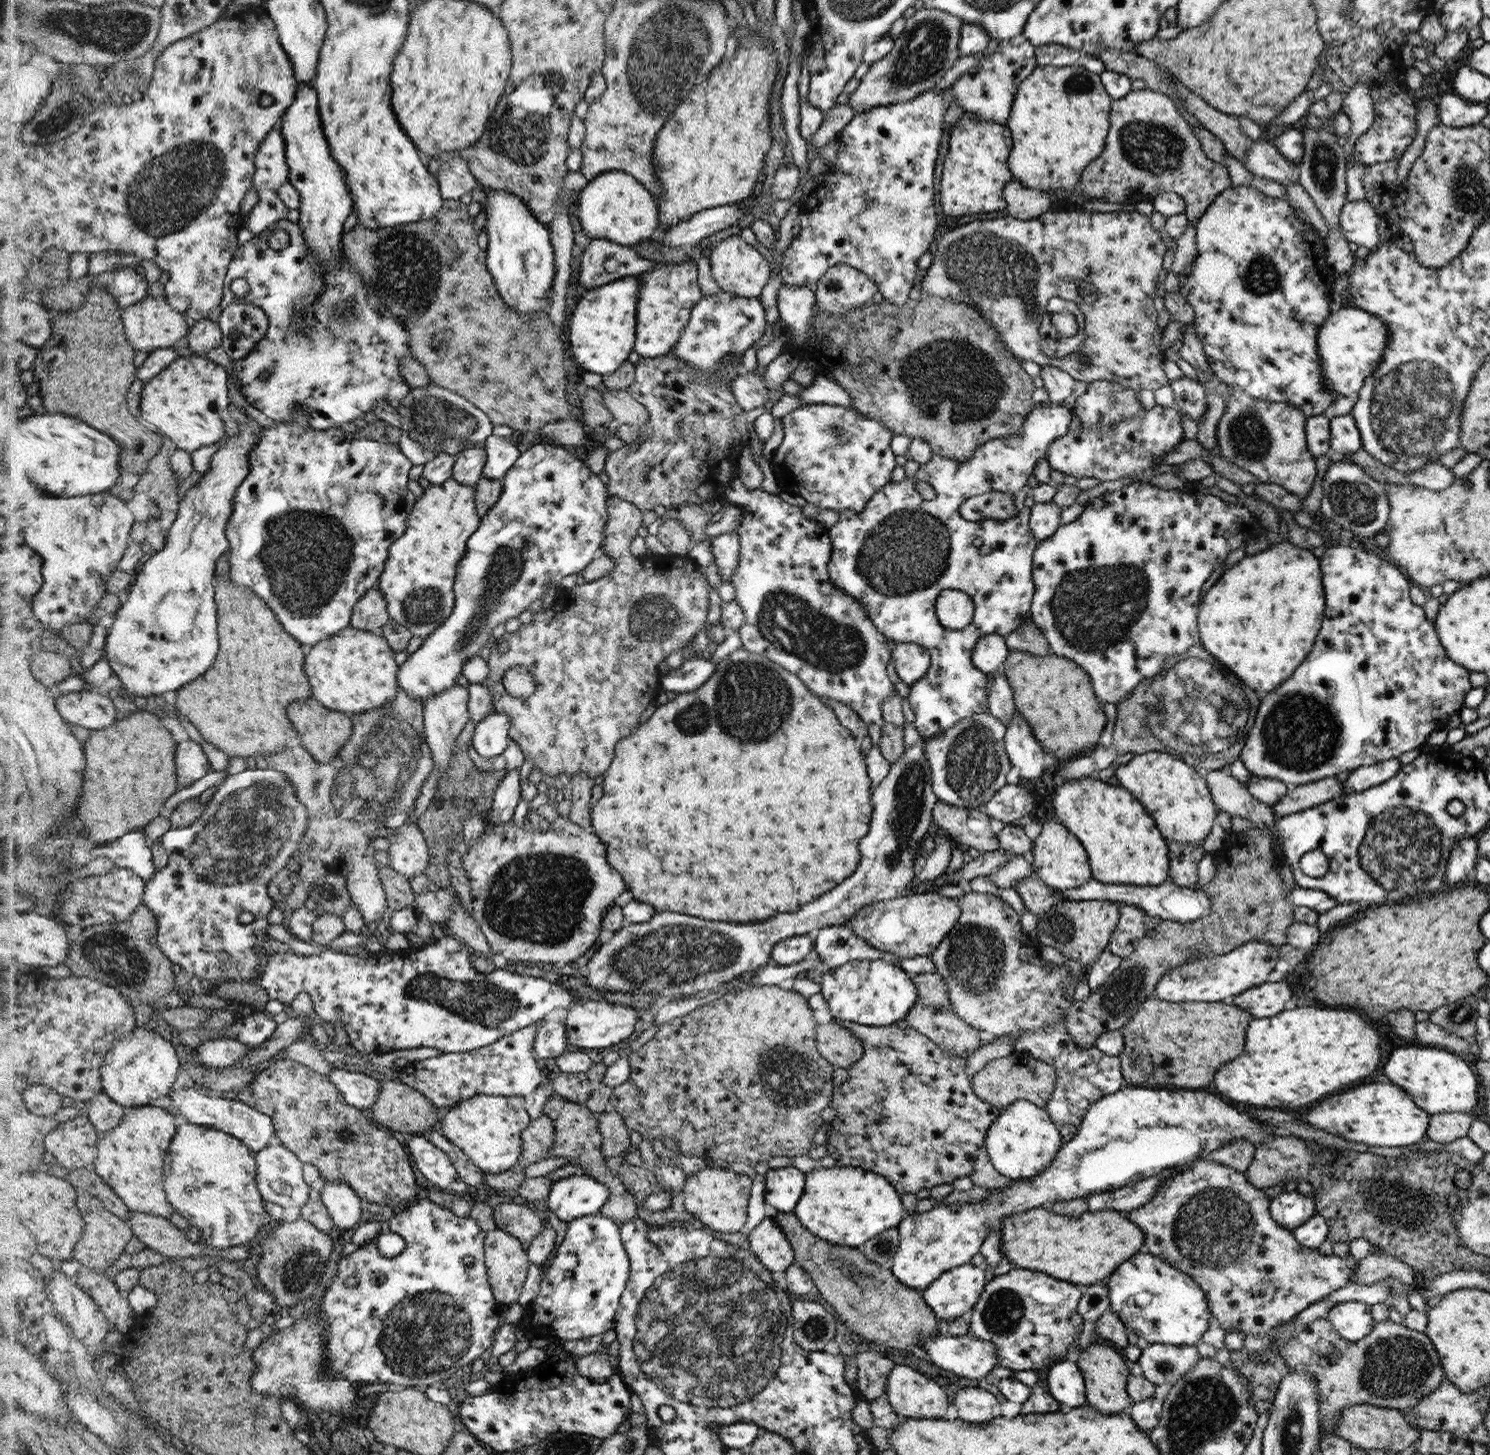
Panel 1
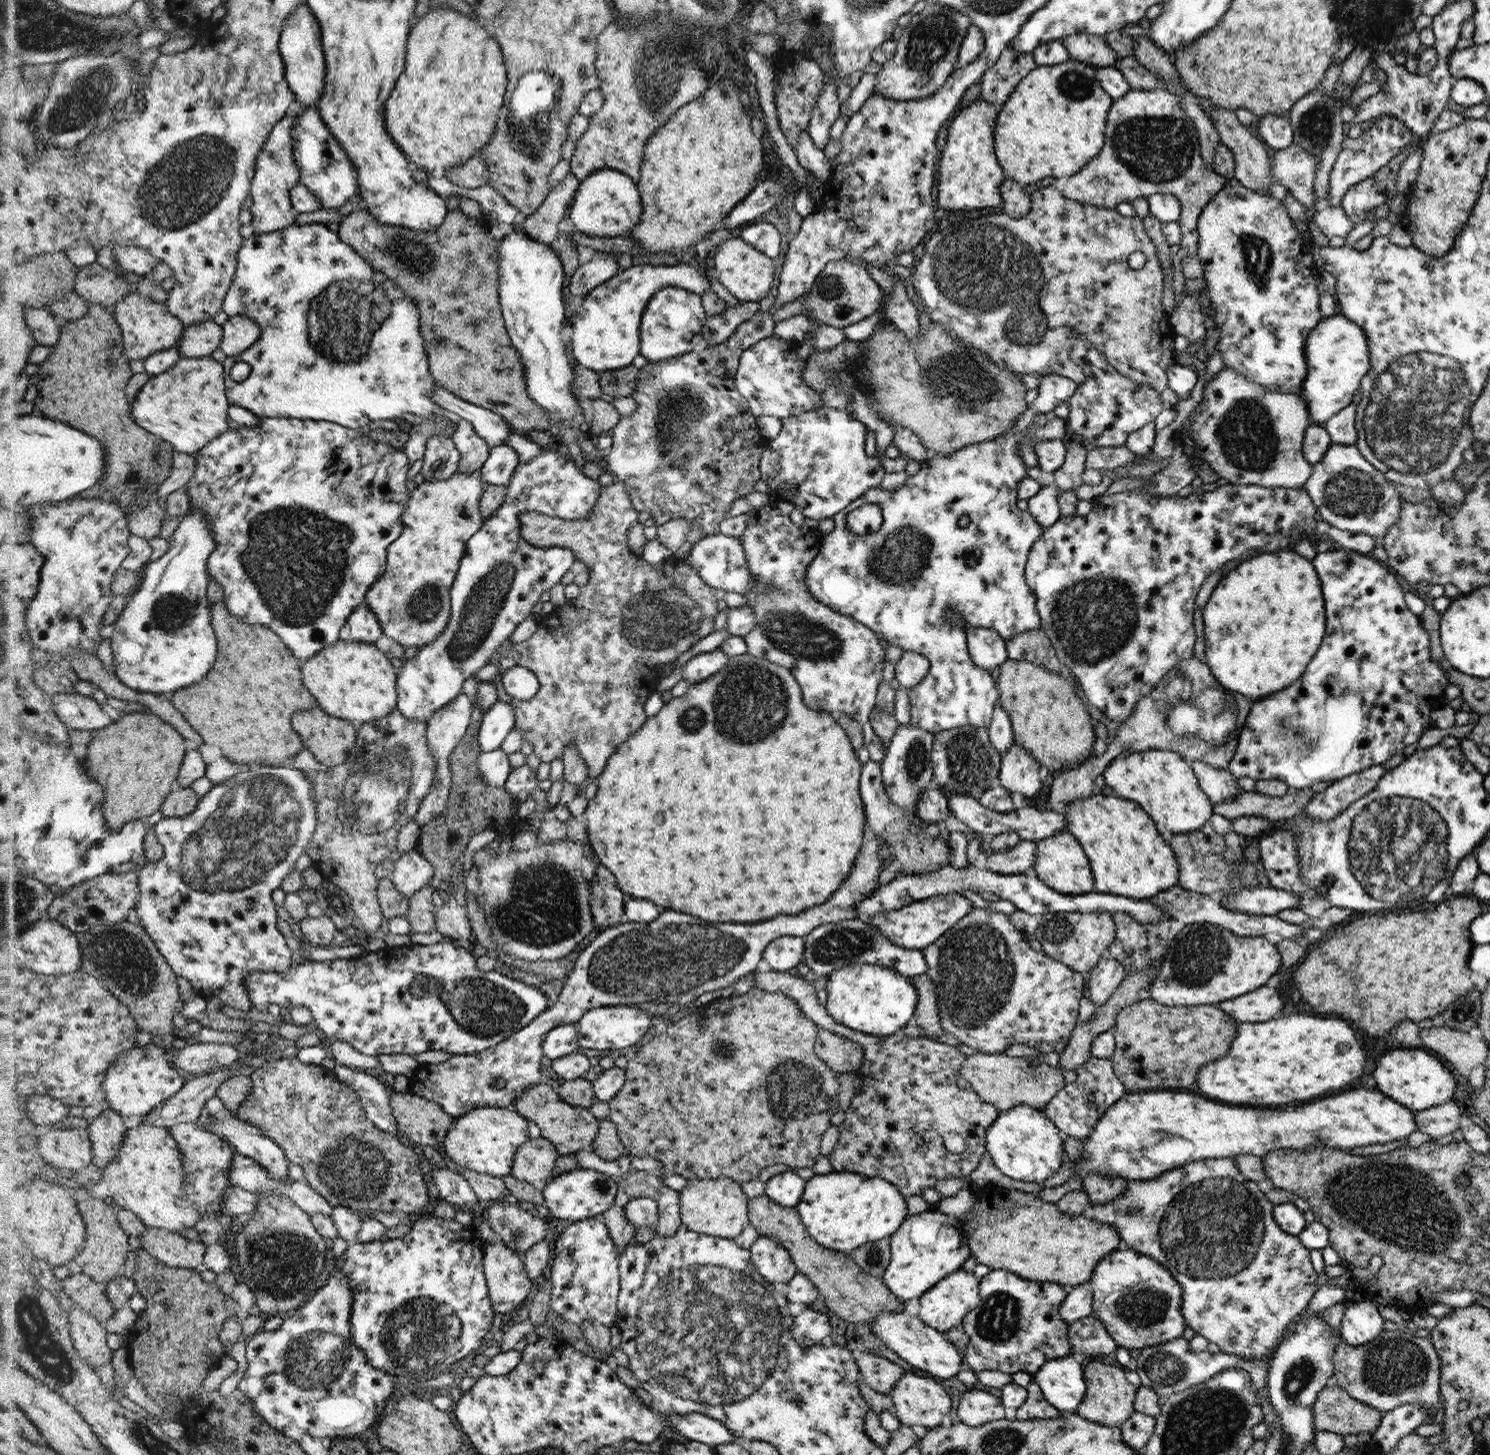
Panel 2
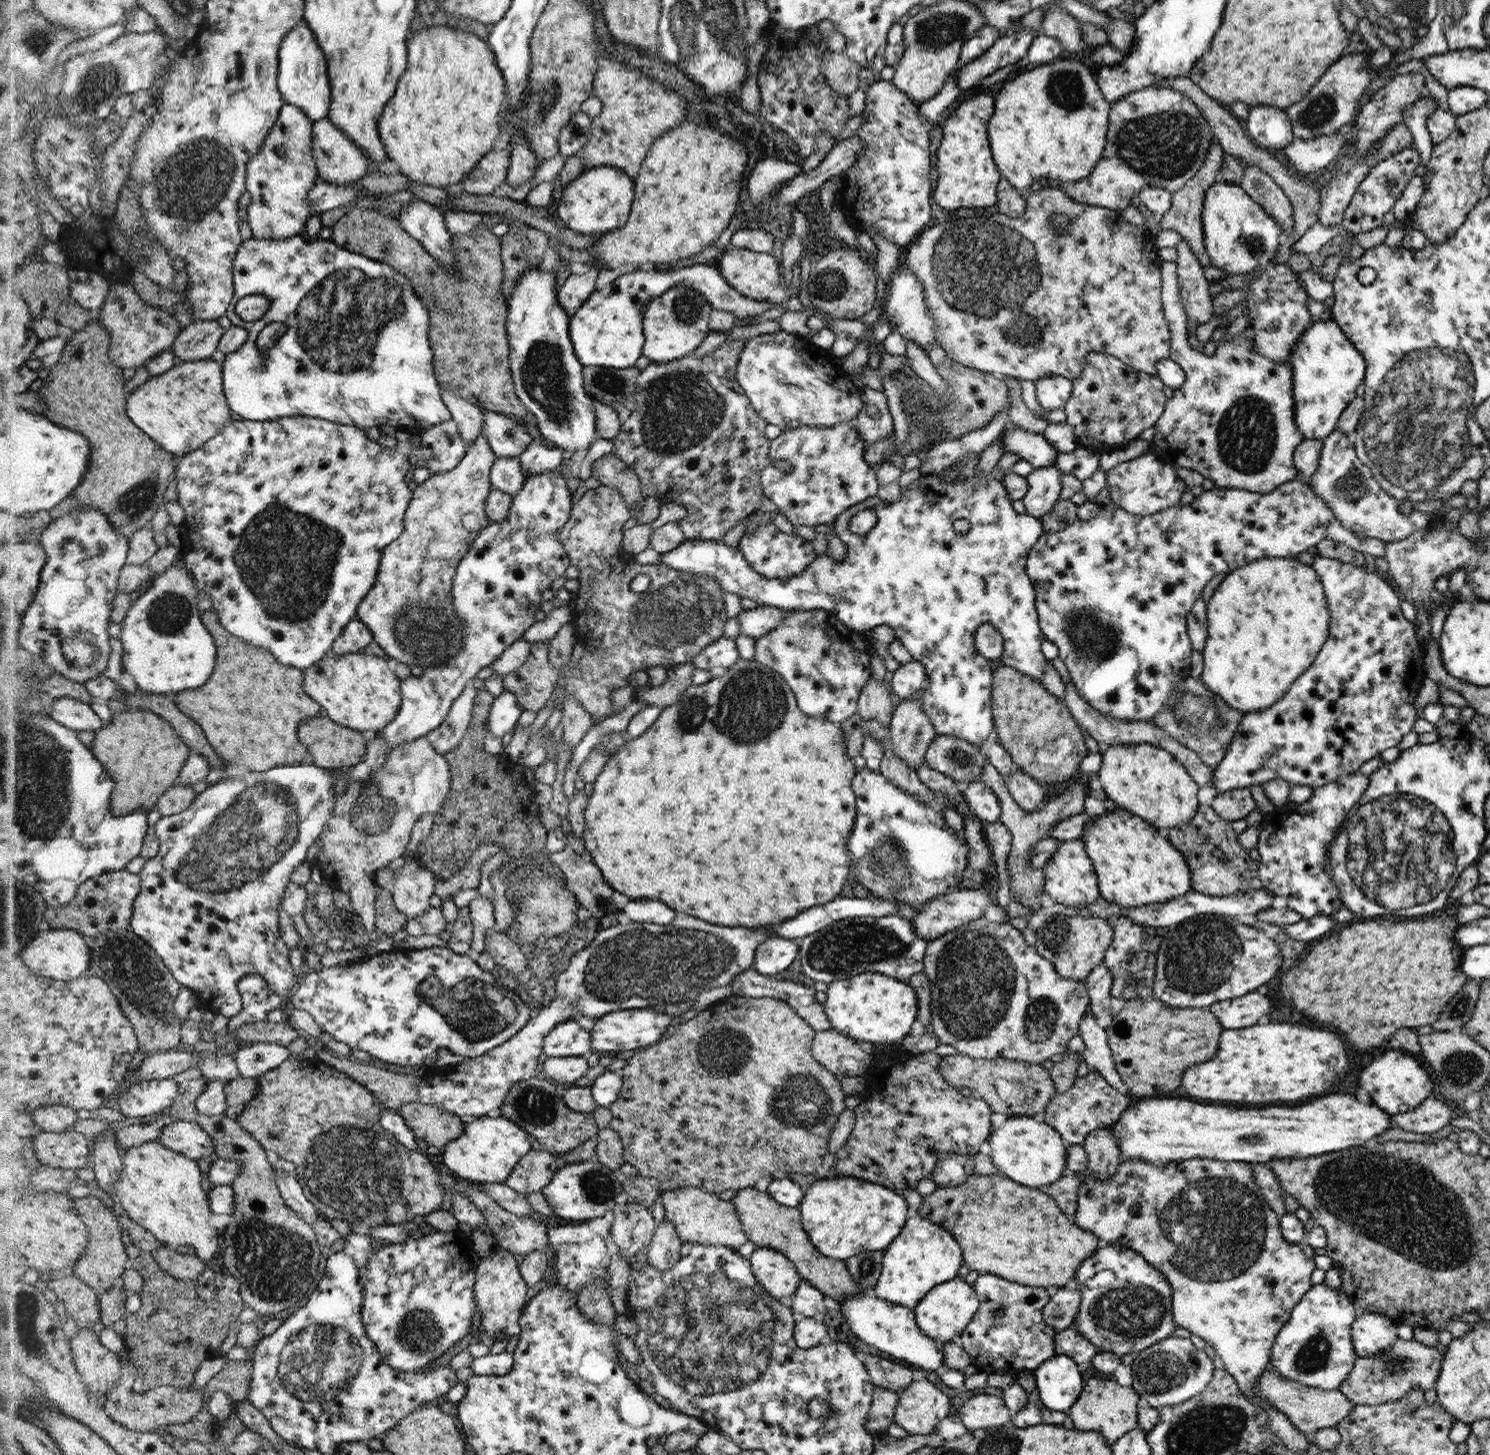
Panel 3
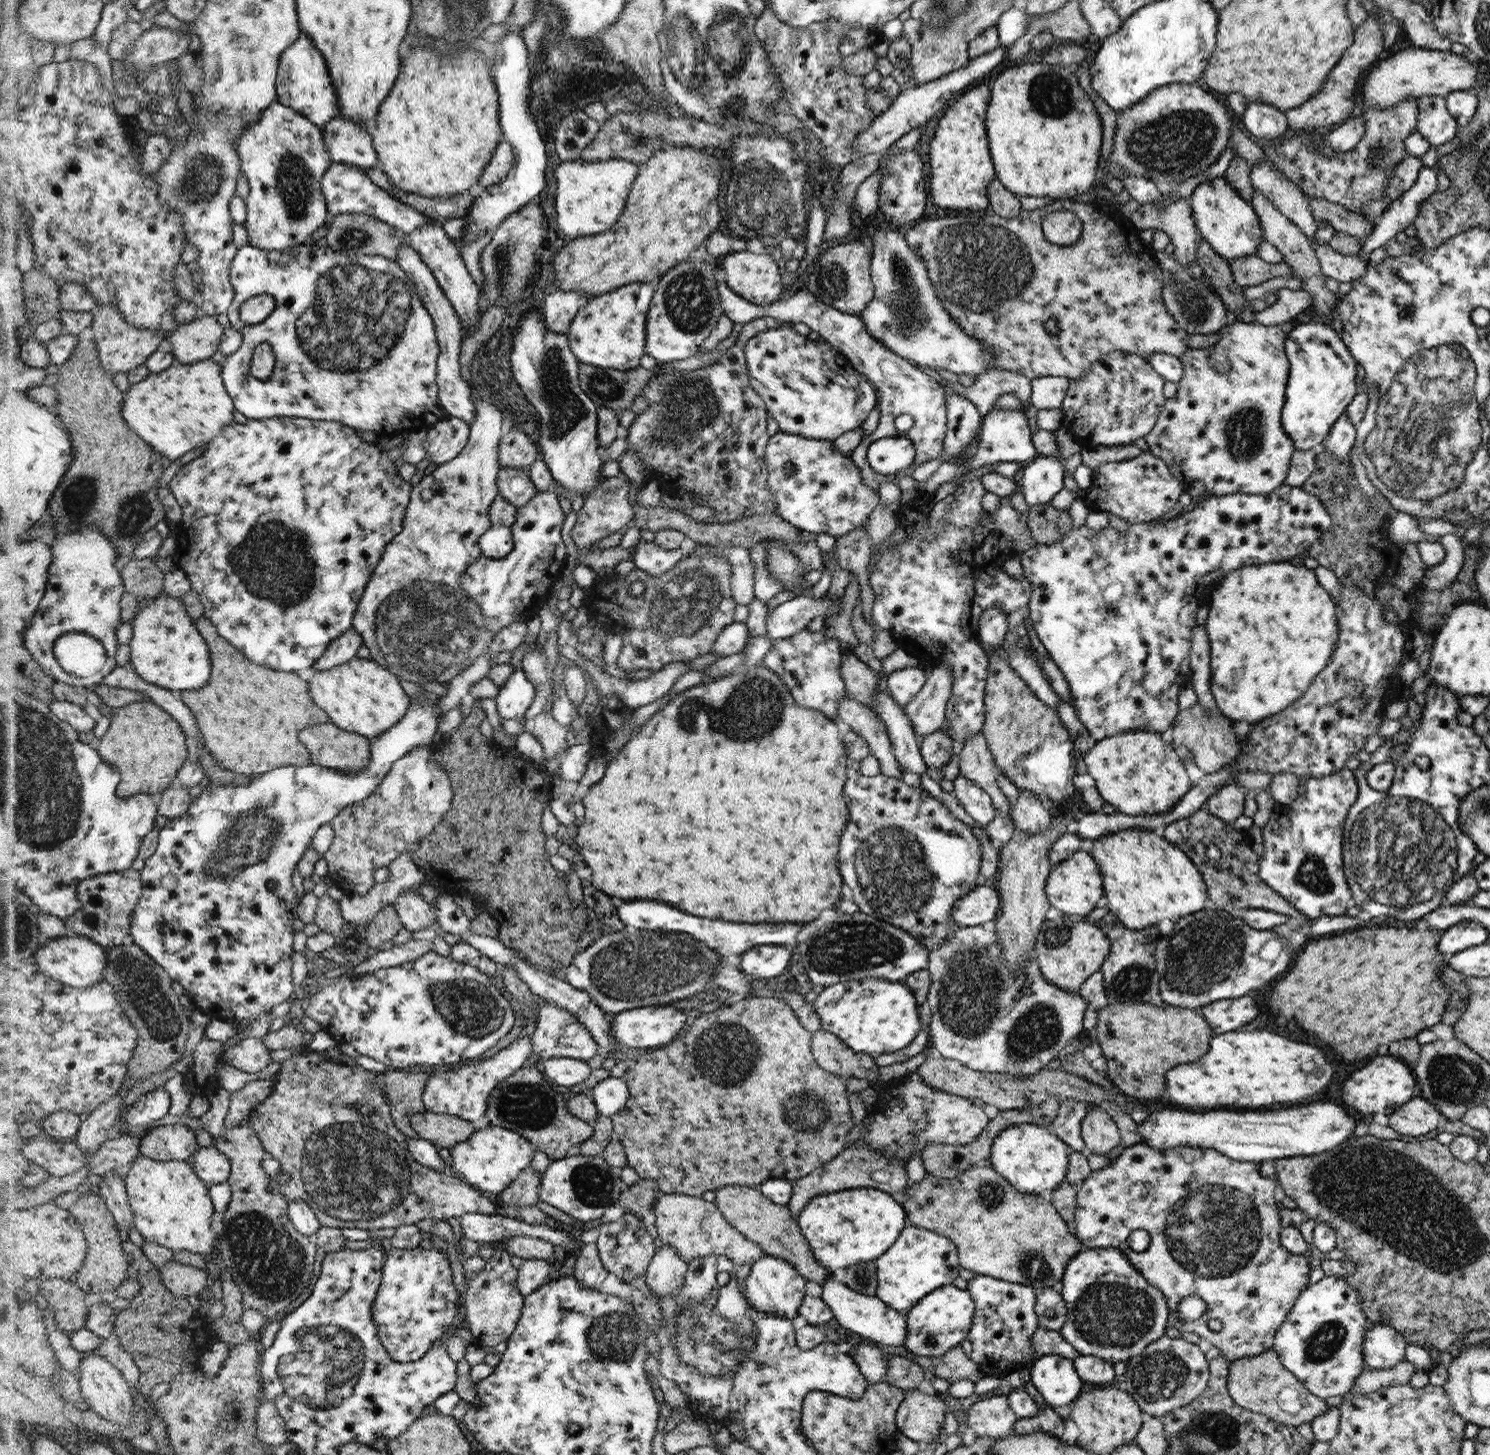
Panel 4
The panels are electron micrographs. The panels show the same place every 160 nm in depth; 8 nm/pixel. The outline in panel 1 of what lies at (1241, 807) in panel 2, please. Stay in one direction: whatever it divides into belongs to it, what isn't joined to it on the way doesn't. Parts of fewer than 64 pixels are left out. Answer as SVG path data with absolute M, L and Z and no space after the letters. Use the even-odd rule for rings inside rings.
M1329 777L1320 781L1293 786L1281 799L1271 804L1272 810L1278 816L1283 817L1322 805L1323 802L1328 802L1334 797L1345 794L1343 784L1336 777Z

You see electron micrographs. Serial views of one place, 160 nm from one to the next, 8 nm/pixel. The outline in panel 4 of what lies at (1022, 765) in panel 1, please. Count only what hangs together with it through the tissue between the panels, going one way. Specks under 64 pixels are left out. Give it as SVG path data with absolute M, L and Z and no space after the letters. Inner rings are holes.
M1020 789L1020 792L1009 810L1015 828L1027 834L1038 834L1047 830L1053 820L1048 805L1029 790Z

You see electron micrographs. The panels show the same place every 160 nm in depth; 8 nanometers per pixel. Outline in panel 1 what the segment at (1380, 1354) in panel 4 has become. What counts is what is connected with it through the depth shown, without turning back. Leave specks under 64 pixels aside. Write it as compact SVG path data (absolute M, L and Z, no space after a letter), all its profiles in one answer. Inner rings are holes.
M1360 1301L1339 1302L1329 1309L1327 1318L1342 1338L1350 1342L1362 1340L1374 1326L1371 1306Z

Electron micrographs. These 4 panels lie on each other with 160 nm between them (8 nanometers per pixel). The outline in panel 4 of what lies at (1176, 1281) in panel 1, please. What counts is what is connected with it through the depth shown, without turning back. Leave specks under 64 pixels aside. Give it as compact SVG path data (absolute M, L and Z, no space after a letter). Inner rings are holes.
M1114 1248L1083 1250L1069 1263L1068 1268L1065 1270L1064 1278L1062 1278L1062 1284L1061 1295L1066 1305L1067 1321L1059 1331L1070 1343L1073 1343L1073 1346L1079 1351L1080 1356L1095 1356L1096 1358L1103 1358L1112 1364L1126 1362L1129 1358L1136 1357L1138 1354L1144 1352L1146 1346L1152 1344L1153 1341L1157 1341L1160 1337L1165 1336L1166 1328L1169 1326L1170 1316L1172 1314L1168 1301L1161 1290L1150 1284L1148 1279L1137 1268L1134 1268L1134 1264L1130 1263L1130 1258L1126 1256L1125 1252Z

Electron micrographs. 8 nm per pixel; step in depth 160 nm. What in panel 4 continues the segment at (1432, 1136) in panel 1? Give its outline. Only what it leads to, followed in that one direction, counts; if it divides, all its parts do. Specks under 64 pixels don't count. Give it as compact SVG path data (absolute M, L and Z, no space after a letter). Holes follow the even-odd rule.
M1415 1096L1390 1116L1389 1126L1401 1135L1419 1137L1437 1129L1444 1119L1439 1110L1422 1096Z

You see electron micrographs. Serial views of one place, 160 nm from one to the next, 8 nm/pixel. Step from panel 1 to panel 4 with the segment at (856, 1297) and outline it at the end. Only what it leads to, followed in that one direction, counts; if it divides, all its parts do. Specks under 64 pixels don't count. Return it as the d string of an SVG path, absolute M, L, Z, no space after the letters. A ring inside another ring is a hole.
M741 1185L724 1186L715 1191L717 1206L720 1207L724 1217L732 1223L742 1234L752 1242L757 1242L766 1255L784 1259L805 1276L810 1282L824 1286L826 1280L834 1276L832 1271L822 1267L821 1262L814 1256L814 1250L807 1239L797 1219L787 1205L779 1205L768 1196L762 1195L757 1187Z

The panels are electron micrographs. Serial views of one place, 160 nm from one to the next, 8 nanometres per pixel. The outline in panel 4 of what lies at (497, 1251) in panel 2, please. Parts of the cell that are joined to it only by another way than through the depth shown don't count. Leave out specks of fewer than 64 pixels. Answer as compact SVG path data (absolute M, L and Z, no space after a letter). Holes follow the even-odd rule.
M498 1246L484 1270L468 1281L467 1291L464 1292L465 1318L470 1332L479 1338L482 1346L494 1347L500 1342L507 1342L517 1328L525 1302L520 1289L516 1288L516 1278L519 1278L518 1270L512 1266L510 1256Z

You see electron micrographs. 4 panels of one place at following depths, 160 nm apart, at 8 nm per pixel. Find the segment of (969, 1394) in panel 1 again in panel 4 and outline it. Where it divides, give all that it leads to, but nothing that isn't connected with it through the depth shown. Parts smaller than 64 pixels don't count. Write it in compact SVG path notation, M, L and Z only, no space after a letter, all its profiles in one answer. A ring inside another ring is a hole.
M1006 1395L992 1396L985 1400L979 1400L973 1404L969 1413L966 1415L967 1426L975 1430L978 1437L990 1436L992 1438L1004 1438L1006 1435L1013 1434L1013 1430L1017 1421L1017 1416L1010 1408Z

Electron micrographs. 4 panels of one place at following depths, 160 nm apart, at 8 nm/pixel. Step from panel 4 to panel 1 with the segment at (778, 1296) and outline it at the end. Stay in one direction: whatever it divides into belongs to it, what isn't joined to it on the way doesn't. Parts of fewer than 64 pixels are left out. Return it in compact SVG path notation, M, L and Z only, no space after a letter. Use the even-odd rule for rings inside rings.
M765 1217L752 1230L748 1241L751 1252L772 1273L785 1272L796 1262L796 1252L775 1217Z

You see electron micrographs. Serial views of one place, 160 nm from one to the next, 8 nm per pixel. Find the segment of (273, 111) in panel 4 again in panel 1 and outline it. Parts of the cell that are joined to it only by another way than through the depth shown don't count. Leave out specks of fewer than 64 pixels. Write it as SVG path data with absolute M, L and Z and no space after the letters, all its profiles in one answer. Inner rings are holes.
M279 127L274 128L262 142L260 153L257 155L257 174L254 174L254 188L258 193L258 204L253 206L250 213L249 230L258 235L277 225L279 221L288 218L288 207L282 203L278 190L289 181L289 166L285 154L285 137Z

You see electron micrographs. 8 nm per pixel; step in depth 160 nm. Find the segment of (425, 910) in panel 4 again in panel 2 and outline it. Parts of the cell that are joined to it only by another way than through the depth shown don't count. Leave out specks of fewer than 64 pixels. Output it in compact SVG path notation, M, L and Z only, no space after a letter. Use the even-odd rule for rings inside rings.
M406 851L395 862L391 881L396 890L410 899L432 880L432 866L418 852Z

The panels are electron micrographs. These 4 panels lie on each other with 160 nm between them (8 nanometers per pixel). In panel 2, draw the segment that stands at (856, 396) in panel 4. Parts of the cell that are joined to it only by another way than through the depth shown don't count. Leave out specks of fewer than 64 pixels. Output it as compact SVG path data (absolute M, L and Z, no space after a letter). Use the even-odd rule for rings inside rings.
M772 335L763 338L742 354L737 368L736 385L749 401L750 410L754 415L774 416L784 420L825 406L821 392L810 388L803 379L806 361L798 359L799 346L796 341L787 341Z

